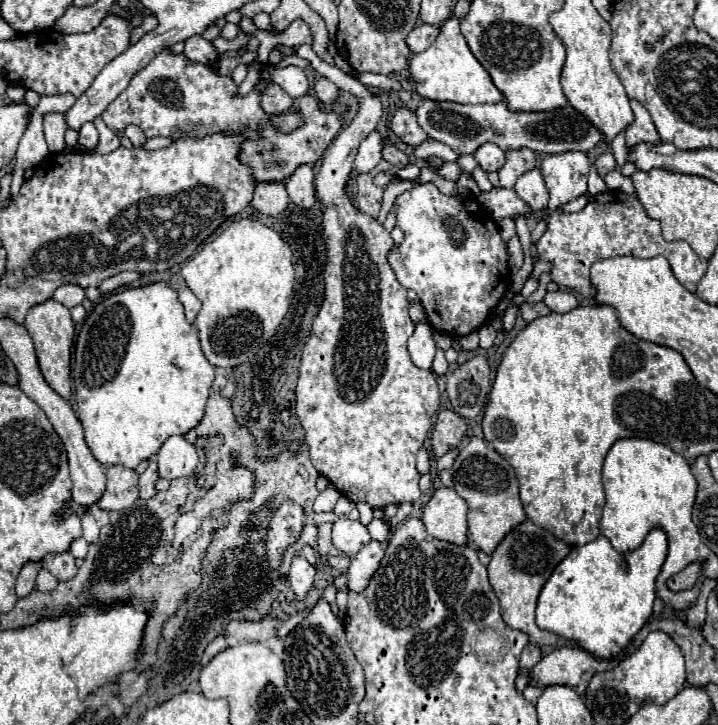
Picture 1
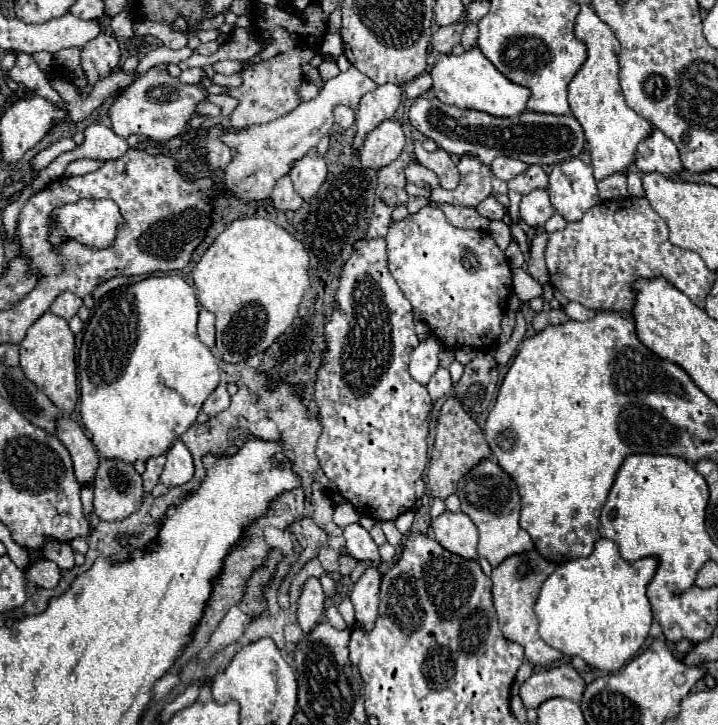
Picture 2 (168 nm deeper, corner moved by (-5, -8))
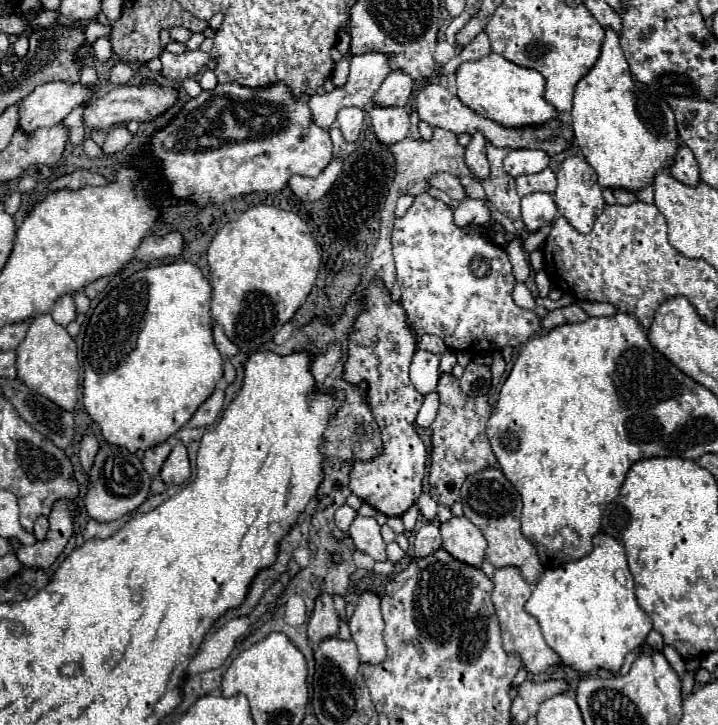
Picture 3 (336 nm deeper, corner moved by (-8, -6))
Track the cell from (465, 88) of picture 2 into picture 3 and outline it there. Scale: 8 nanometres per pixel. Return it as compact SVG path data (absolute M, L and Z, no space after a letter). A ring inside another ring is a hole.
M490 54L476 62L464 62L456 70L456 84L458 84L458 98L472 108L476 114L498 122L500 126L508 128L522 128L522 126L540 126L548 120L558 120L558 110L544 100L546 78L534 70L524 68L514 62L508 62L500 54Z

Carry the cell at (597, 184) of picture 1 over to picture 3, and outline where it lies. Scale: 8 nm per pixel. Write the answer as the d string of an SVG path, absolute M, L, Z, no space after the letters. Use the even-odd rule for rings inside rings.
M606 28L598 62L576 86L570 114L574 138L586 162L596 170L602 188L638 192L652 184L658 170L666 170L674 164L674 156L680 148L674 112L664 100L658 100L646 84L634 82L618 34L610 28Z

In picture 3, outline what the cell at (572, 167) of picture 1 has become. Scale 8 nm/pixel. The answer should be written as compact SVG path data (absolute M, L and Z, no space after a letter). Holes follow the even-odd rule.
M570 156L562 162L558 170L558 188L554 192L554 200L560 214L572 224L574 230L582 234L588 234L592 230L594 220L598 218L600 210L604 210L604 198L602 198L602 188L596 182L596 172L584 158Z

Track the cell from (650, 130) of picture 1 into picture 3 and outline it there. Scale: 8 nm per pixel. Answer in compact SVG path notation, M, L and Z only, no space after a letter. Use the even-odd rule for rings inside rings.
M686 146L678 148L676 160L670 166L670 174L676 180L680 180L680 182L684 182L688 186L698 186L700 184L700 166L698 166L698 162L696 162L690 148L686 148Z

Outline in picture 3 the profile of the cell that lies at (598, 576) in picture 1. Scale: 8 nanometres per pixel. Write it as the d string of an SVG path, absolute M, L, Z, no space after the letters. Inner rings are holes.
M602 532L594 536L594 550L588 556L576 562L568 562L560 568L546 570L524 608L538 620L546 644L560 656L560 660L568 668L580 674L596 674L598 670L618 672L624 664L626 654L638 648L652 630L650 616L636 602L634 578L626 564L624 546L616 538Z

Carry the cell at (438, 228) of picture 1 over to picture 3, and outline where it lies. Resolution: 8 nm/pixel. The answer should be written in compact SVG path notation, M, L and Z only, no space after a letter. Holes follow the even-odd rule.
M428 192L414 196L414 204L408 208L406 216L396 218L392 232L392 246L398 270L398 284L402 288L402 306L408 324L416 334L432 334L444 340L448 350L480 354L496 352L506 346L520 346L542 330L540 318L534 310L524 310L512 300L514 274L508 254L494 242L482 236L464 234L452 218L450 206L432 198Z

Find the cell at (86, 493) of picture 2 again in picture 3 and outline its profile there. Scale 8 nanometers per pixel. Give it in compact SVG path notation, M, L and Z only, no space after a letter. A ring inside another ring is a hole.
M86 434L86 436L80 440L80 462L82 462L82 468L84 468L86 472L90 470L98 448L100 448L100 444L98 444L98 440L96 440L94 434Z

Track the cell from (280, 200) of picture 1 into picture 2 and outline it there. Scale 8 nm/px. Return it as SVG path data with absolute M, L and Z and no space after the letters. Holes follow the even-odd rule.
M283 176L281 180L277 180L273 192L271 192L271 198L273 206L281 212L287 212L287 210L297 210L301 208L303 204L303 198L293 190L293 184L291 184L291 178L289 176Z

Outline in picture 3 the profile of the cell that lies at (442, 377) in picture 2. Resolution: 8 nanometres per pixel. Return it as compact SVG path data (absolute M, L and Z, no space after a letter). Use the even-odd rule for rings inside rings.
M430 392L430 394L426 394L424 404L422 404L422 408L420 408L418 416L416 416L416 424L420 428L428 428L430 422L436 418L436 412L438 412L438 394Z

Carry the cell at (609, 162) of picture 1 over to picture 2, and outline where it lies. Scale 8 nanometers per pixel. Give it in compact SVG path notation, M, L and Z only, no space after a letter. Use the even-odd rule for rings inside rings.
M615 172L597 182L601 200L623 200L627 198L627 172Z

